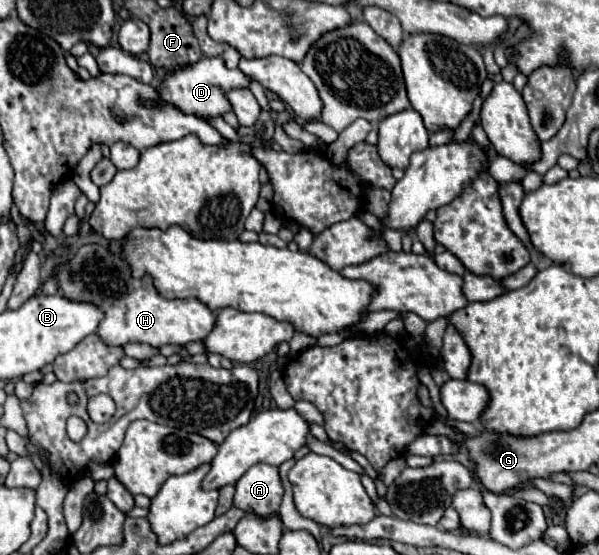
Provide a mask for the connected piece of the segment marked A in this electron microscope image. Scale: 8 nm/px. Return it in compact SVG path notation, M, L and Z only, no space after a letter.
M259 463L249 467L249 471L237 481L233 505L243 511L269 517L279 511L281 497L283 485L279 479L279 469Z

